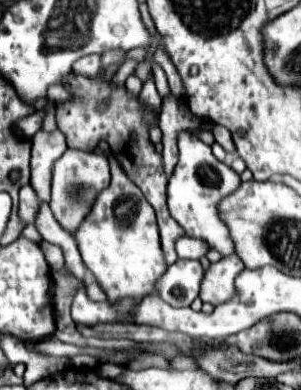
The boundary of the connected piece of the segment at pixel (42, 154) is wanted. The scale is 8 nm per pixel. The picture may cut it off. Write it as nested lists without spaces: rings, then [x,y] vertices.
[[[60,130],[36,132],[32,136],[30,186],[40,202],[50,202],[50,172],[52,164],[66,152],[66,136]]]

